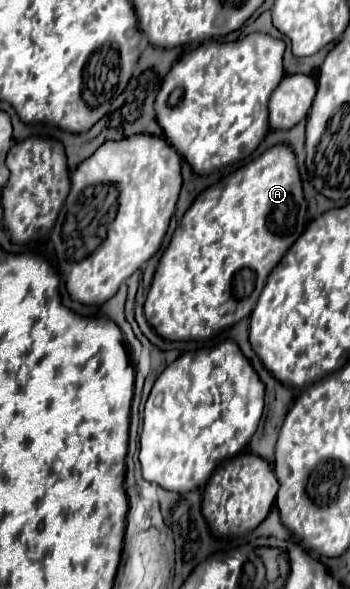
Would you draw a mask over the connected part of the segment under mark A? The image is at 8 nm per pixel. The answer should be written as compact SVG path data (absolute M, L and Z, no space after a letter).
M275 144L269 150L265 150L257 160L251 160L249 164L237 168L233 174L221 178L217 184L205 188L195 202L189 206L189 210L185 212L185 216L181 218L165 254L159 260L159 266L155 270L151 288L147 292L147 300L145 300L145 318L147 322L157 330L159 336L167 338L167 340L205 340L211 338L213 334L217 334L223 328L229 328L233 324L237 324L241 318L249 316L249 312L255 308L255 302L263 290L263 284L269 276L269 272L277 266L277 262L283 258L283 254L289 250L289 246L299 238L299 234L305 230L305 222L307 222L307 202L303 198L303 188L301 188L301 176L297 170L297 158L295 152L289 148L289 144Z

